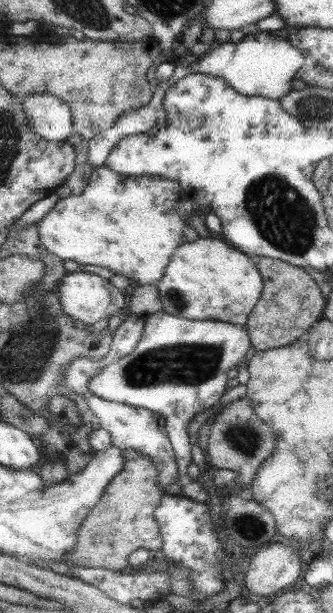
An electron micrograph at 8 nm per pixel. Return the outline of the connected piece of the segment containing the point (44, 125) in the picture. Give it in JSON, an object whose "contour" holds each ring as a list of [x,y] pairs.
{"contour":[[[34,93],[24,99],[28,118],[50,141],[68,141],[77,130],[70,103],[54,94]]]}

